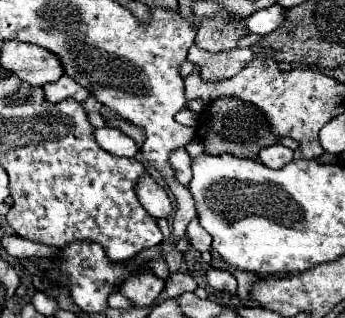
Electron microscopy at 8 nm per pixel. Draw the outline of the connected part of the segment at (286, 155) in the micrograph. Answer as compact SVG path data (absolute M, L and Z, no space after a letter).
M272 144L272 146L266 146L260 150L258 154L258 160L270 168L282 168L286 166L290 160L294 158L294 150L292 148L286 148L282 144Z

